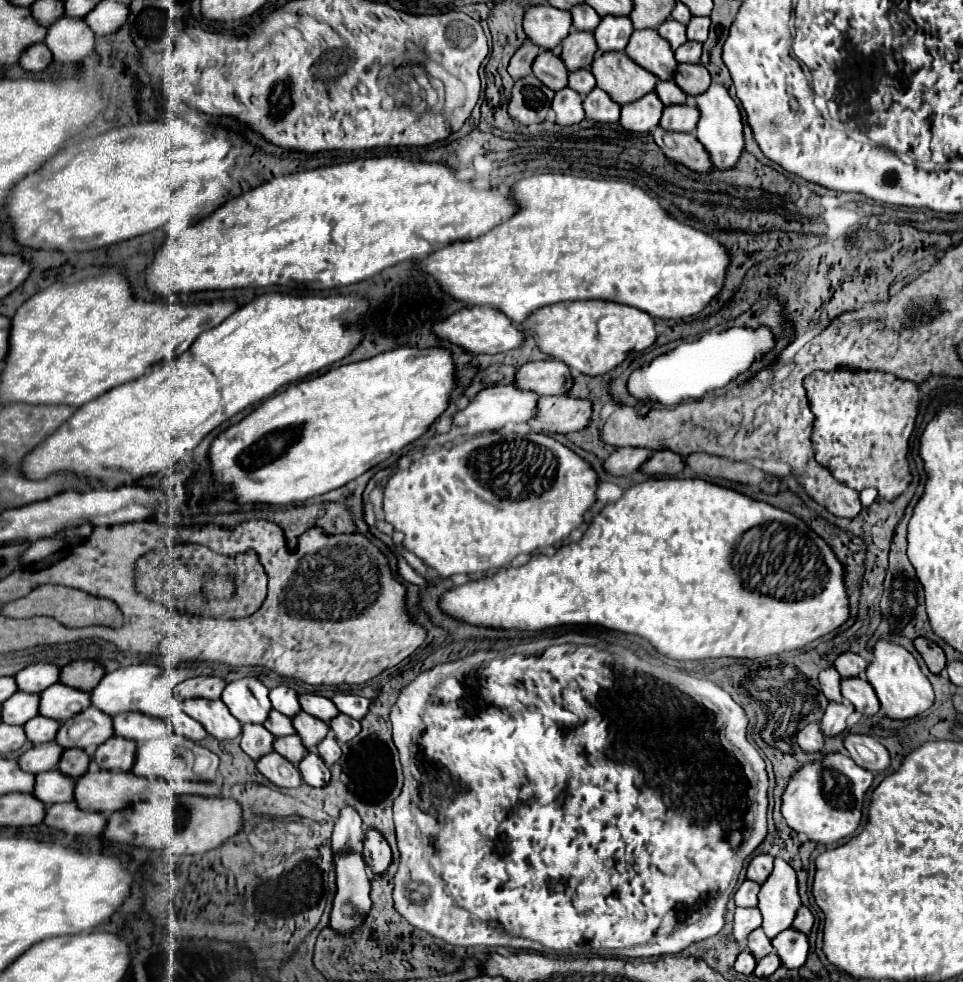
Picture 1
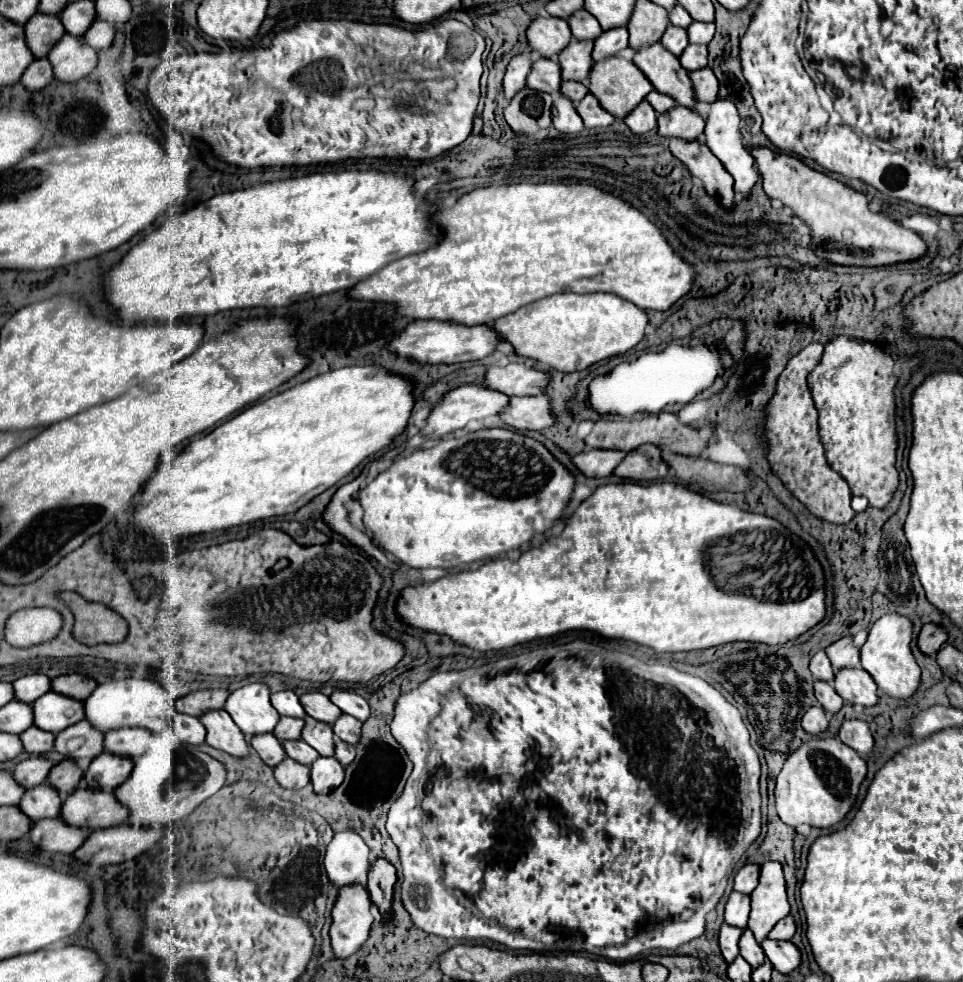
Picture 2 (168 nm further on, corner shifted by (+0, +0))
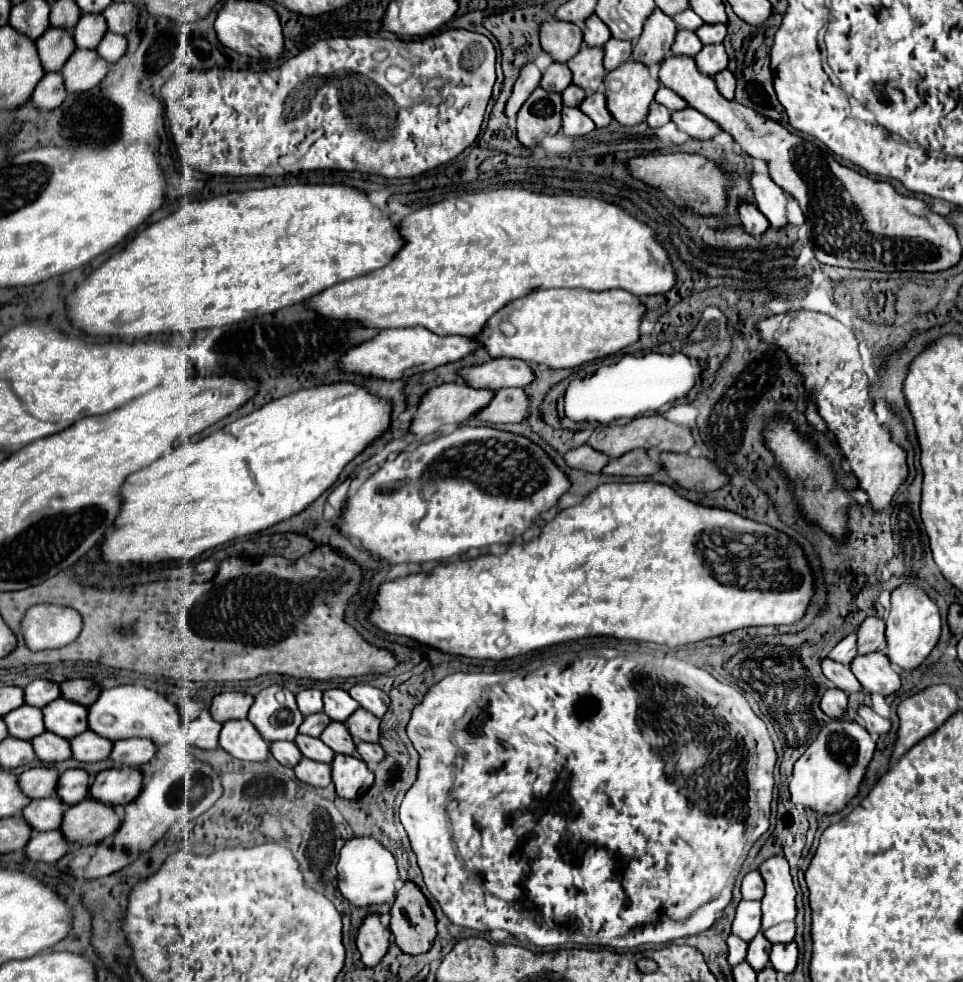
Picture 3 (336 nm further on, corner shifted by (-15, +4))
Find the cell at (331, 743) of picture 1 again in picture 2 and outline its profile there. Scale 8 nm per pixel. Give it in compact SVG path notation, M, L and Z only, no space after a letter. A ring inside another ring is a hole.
M336 740L336 748L334 748L334 758L342 764L342 766L348 766L352 762L352 756L354 756L354 746L350 744L344 744L340 740Z

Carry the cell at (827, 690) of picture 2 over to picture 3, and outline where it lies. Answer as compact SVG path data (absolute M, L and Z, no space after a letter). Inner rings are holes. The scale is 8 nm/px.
M825 658L821 662L821 668L823 668L823 674L835 684L835 688L841 688L845 692L855 692L855 690L861 688L861 684L857 682L857 678L849 670L849 666L839 664L839 662L831 660L831 658Z

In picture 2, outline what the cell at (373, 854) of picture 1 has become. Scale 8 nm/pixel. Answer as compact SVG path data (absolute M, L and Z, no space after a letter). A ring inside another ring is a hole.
M376 858L372 862L372 868L368 872L368 894L372 902L380 908L380 912L386 912L392 902L392 888L396 882L396 868L386 858Z

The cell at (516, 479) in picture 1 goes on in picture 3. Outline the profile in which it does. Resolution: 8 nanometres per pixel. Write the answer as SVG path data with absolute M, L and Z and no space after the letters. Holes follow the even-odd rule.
M461 426L455 432L447 436L439 436L429 444L417 446L413 452L401 452L395 460L387 460L375 474L371 474L359 490L345 500L345 508L339 514L339 530L343 530L347 536L353 536L361 542L361 548L367 550L371 556L377 556L389 564L399 564L399 562L429 562L429 560L445 560L453 556L463 556L469 548L483 548L491 544L511 544L517 536L521 536L529 526L533 526L533 520L555 506L555 502L569 490L569 480L567 476L551 462L551 458L531 440L525 436L517 436L511 432L501 432L491 426Z

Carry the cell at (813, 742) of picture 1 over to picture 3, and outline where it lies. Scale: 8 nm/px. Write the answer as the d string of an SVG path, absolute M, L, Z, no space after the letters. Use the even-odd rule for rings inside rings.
M829 688L821 698L821 710L829 718L843 718L843 714L847 710L847 698L849 698L847 692L843 692L839 688Z

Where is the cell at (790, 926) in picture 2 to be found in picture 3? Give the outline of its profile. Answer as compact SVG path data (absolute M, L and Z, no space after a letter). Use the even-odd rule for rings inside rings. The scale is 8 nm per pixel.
M787 922L787 924L777 924L769 930L763 932L763 936L771 942L771 944L789 944L795 938L795 922Z

